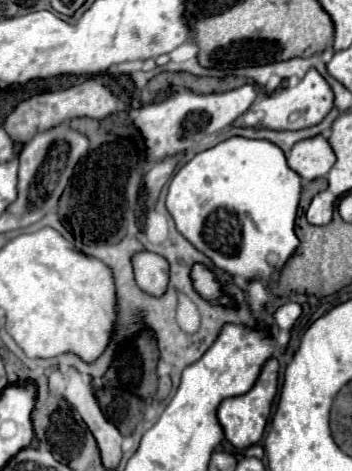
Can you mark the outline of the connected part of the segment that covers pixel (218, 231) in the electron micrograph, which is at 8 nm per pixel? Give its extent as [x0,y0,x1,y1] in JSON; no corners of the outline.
[167,136,301,282]

